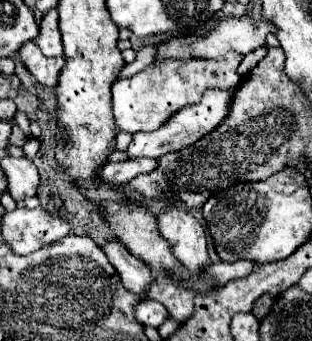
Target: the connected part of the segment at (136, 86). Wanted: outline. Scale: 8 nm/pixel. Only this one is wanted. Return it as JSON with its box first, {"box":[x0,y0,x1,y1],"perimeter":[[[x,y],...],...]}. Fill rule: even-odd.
{"box":[113,52,243,134],"perimeter":[[[227,52],[229,60],[205,60],[205,58],[189,58],[189,60],[157,60],[149,64],[145,70],[137,72],[131,78],[117,80],[113,84],[113,114],[119,130],[135,134],[135,132],[153,132],[161,128],[175,112],[183,106],[197,104],[201,100],[203,90],[207,88],[235,88],[241,82],[237,68],[243,60],[237,52]]]}

